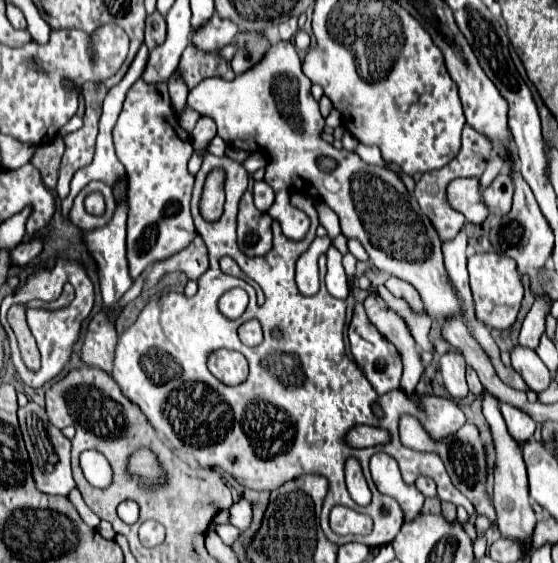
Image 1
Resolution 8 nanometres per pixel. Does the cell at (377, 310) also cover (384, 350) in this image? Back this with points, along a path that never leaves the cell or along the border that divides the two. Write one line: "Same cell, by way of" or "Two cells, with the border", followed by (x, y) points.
Two cells, with the border (363, 304), (368, 320), (373, 324), (373, 327), (376, 327), (380, 334), (385, 336), (385, 339), (392, 342), (398, 349), (402, 357), (403, 371)

